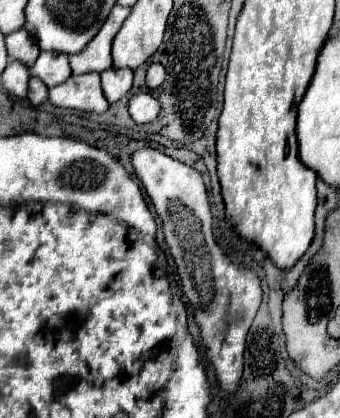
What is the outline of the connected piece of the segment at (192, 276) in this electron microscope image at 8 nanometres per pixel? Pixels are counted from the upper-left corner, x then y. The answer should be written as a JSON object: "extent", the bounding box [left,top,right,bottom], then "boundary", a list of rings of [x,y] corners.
{"extent":[132,147,262,395],"boundary":[[[152,147],[136,151],[132,155],[132,165],[162,219],[164,237],[172,257],[176,259],[184,293],[196,311],[194,319],[200,325],[202,343],[208,349],[222,391],[230,395],[240,383],[246,335],[262,301],[258,273],[234,265],[216,243],[208,193],[202,175],[194,167],[184,165]]]}

